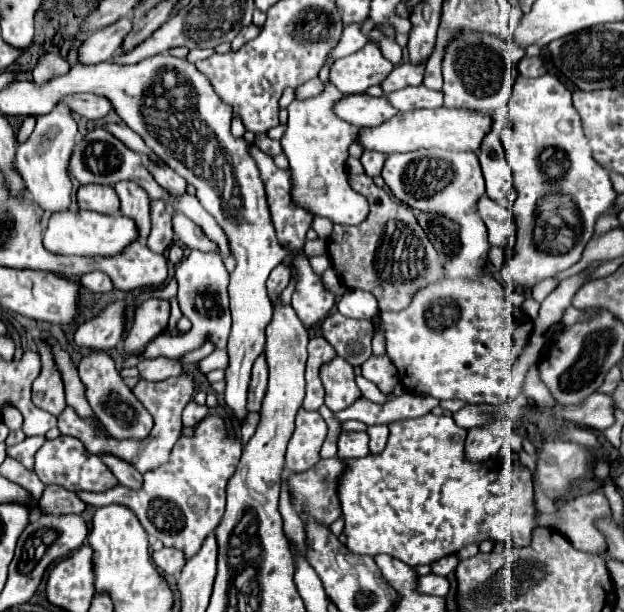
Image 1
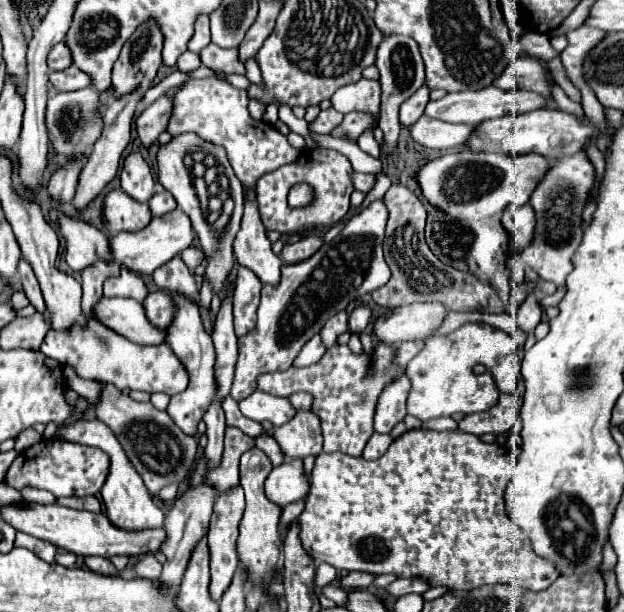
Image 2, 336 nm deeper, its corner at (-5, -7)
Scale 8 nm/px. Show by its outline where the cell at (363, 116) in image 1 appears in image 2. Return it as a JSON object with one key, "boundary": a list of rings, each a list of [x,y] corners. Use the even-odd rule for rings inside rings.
{"boundary":[[[421,115],[411,127],[409,133],[411,137],[429,149],[449,149],[449,147],[457,147],[461,145],[469,133],[471,133],[471,125],[453,125],[453,123],[445,123],[445,121],[435,121],[427,115]]]}

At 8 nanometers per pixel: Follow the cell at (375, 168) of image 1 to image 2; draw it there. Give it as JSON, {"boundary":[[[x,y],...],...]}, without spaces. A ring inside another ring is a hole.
{"boundary":[[[383,35],[383,41],[377,47],[375,67],[381,73],[379,81],[381,81],[381,87],[383,87],[379,127],[383,131],[385,143],[381,145],[381,155],[389,157],[389,155],[393,155],[397,151],[397,139],[399,139],[399,105],[407,97],[411,97],[411,93],[415,93],[415,89],[419,89],[419,85],[423,85],[423,81],[425,81],[423,61],[421,61],[419,47],[417,47],[415,39],[411,39],[407,35]]]}

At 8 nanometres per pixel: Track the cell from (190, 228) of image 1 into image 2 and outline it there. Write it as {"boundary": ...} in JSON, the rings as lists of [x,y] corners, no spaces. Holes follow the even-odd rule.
{"boundary":[[[159,191],[155,197],[151,197],[149,207],[151,207],[153,215],[165,215],[165,213],[169,213],[169,211],[173,211],[177,207],[177,201],[171,197],[171,193]]]}

